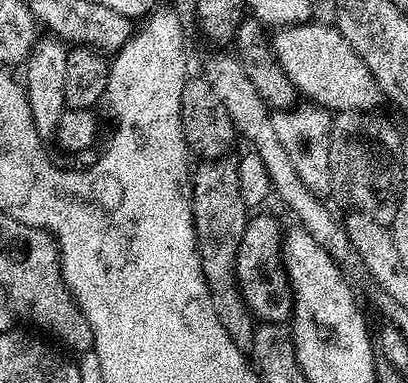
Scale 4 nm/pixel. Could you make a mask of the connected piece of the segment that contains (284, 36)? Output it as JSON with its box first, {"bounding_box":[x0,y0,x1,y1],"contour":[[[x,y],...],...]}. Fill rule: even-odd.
{"bounding_box":[272,22,383,113],"contour":[[[332,22],[295,23],[292,27],[280,28],[272,36],[272,49],[283,69],[306,100],[330,113],[338,111],[376,112],[383,103],[381,86],[371,69],[359,57],[343,37],[343,33]],[[277,35],[277,36],[276,36]]]}

